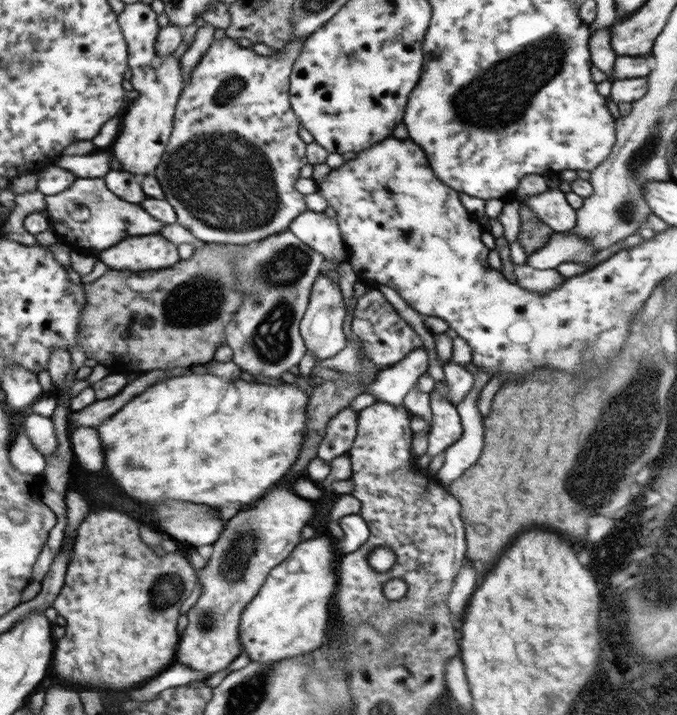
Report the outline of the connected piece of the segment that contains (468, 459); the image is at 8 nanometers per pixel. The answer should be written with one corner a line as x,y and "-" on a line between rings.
480,366
476,367
478,370
474,376
474,386
468,396
460,402
462,436
445,450
444,464
436,474
440,485
448,489
450,484
458,479
458,476
480,458
482,448
484,448
483,416
478,414
478,403
482,388
492,376
484,372

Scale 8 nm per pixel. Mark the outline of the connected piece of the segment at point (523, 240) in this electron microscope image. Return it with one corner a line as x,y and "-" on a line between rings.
521,205
519,218
521,219
521,228
518,232
518,243
524,247
524,251
528,255
544,247
551,236
556,234
556,229
545,225
528,205

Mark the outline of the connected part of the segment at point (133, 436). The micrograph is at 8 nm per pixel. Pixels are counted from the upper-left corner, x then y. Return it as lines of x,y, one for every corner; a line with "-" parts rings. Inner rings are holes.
178,376
178,378
170,378
166,382
160,382
160,384
152,386
150,390
146,390
144,394
136,396
132,402
128,402
124,406
124,410
120,410
116,416
111,416
108,421
104,421
100,427
95,428
95,431
100,434
104,448
106,448
106,456
108,456
106,472
124,490
124,494
138,498
142,502
150,502
150,504
164,504
164,502
168,504
170,500
174,500
174,502
204,504
214,510
220,510
224,504
256,502
260,496
264,496
268,492
268,488
272,484
276,484
280,480
280,476
284,476
290,470
290,466
296,462
298,452
302,448
302,438
306,432
306,405
308,405
308,401
308,394
296,383
282,381
282,384
276,384
272,388
268,384
252,384
252,382
244,382
244,380
224,382
218,376

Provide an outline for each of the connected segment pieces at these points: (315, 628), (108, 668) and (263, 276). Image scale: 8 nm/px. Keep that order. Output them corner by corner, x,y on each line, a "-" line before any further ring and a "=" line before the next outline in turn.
328,532
324,538
315,535
295,547
294,554
288,556
283,563
271,571
262,590
248,603
240,622
239,634
243,642
243,652
250,661
262,662
262,664
280,662
312,652
322,646
322,640
326,636
326,622
328,622
328,602
336,588
336,574
334,574
336,554
328,535
330,535
=
102,508
81,524
67,578
54,606
68,620
68,634
56,648
55,670
62,682
126,692
174,662
180,604
196,586
194,570
182,553
160,558
142,542
138,528
132,528
132,518
=
289,230
284,233
274,234
262,240
254,241
248,245
238,245
240,250
236,254
236,273
238,273
238,286
240,290
248,292
248,300
244,300
242,312
236,312
236,318
228,324
228,346
234,350
232,360
248,374
252,376
268,376
268,378
280,378
284,372
288,372
292,366
298,366
302,356
306,354
306,341
299,331
306,306
311,302
310,290
314,290
314,284
322,272
322,264
326,257
316,252
311,245
307,245
300,237

